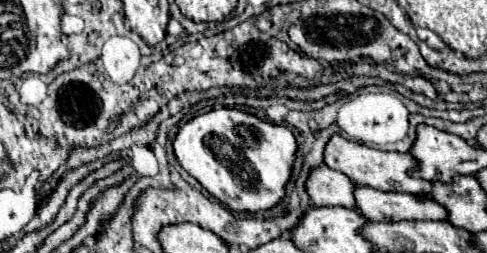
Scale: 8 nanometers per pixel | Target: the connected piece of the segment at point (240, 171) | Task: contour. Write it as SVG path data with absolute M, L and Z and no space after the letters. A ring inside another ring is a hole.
M220 108L184 124L174 140L180 166L214 198L234 212L264 212L286 196L286 184L296 160L296 138L290 128L264 122L236 108Z

